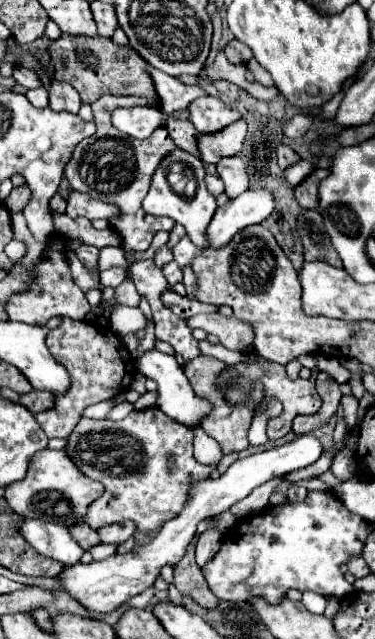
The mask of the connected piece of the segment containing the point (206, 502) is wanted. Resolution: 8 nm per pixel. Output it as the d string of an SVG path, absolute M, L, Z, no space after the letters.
M303 434L303 436L295 438L293 442L283 444L279 448L271 448L271 450L235 460L221 478L217 478L217 480L207 478L203 482L197 482L197 486L191 486L191 490L189 490L191 500L185 504L181 514L177 518L165 522L163 528L159 530L159 534L155 536L155 540L141 546L139 552L135 552L131 556L129 556L129 552L115 554L111 558L105 558L101 562L91 562L91 564L77 562L75 566L65 568L61 572L61 580L63 580L65 590L69 590L69 594L73 598L77 598L81 604L85 604L89 610L95 610L95 612L115 610L127 598L149 588L165 564L173 566L181 560L181 556L185 554L185 548L191 542L191 538L195 536L197 524L201 520L223 514L225 510L231 508L231 504L239 502L241 498L251 494L257 486L269 482L271 478L279 478L279 476L285 476L287 472L293 472L297 468L313 464L321 456L321 452L323 452L321 442L313 434Z

